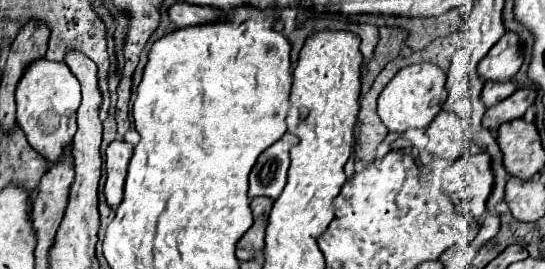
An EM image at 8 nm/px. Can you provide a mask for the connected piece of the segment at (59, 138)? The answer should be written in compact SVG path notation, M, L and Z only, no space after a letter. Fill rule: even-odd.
M36 59L26 67L16 87L16 121L24 129L28 143L46 159L56 161L76 133L76 109L80 107L80 81L66 63Z

